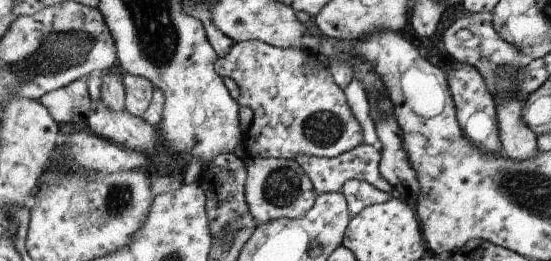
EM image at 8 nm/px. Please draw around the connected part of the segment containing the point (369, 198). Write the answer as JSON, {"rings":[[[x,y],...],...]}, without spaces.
{"rings":[[[366,180],[347,181],[342,188],[349,204],[349,212],[352,217],[358,215],[366,206],[389,202],[394,195],[374,187]]]}

